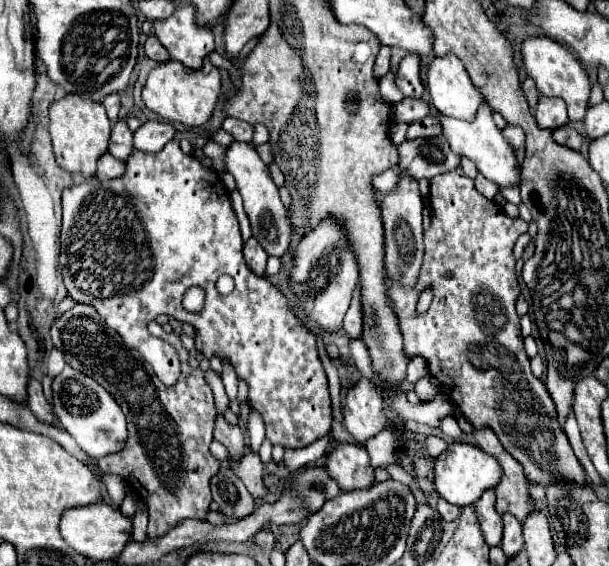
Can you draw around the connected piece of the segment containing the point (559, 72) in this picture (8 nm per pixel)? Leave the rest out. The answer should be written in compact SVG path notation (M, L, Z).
M526 37L520 45L522 55L522 67L528 77L536 81L536 87L542 95L548 97L562 97L568 105L568 117L572 121L580 121L588 109L588 93L590 93L590 81L586 75L586 69L582 69L580 61L572 57L572 53L560 45L558 41L552 41L548 37Z

